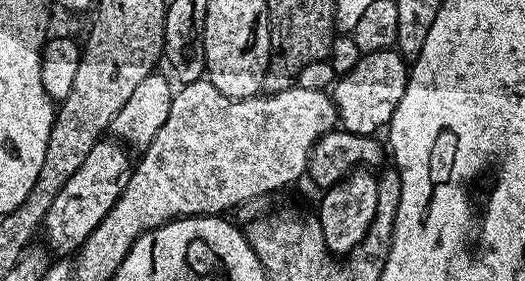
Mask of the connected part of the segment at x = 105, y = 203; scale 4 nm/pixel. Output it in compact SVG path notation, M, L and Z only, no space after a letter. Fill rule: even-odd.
M101 138L90 150L86 162L78 166L78 171L70 177L70 182L58 190L58 198L54 198L50 210L42 225L42 236L45 236L47 247L56 254L75 253L90 238L90 234L110 214L114 202L126 190L126 182L130 182L134 167L133 157L123 143L112 138Z

